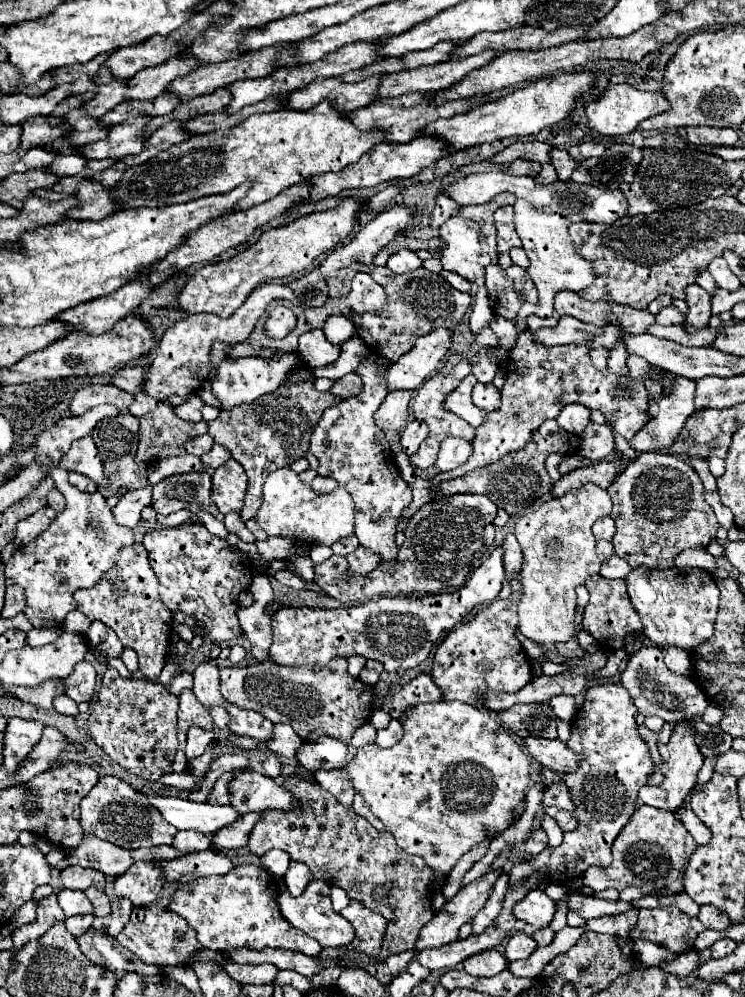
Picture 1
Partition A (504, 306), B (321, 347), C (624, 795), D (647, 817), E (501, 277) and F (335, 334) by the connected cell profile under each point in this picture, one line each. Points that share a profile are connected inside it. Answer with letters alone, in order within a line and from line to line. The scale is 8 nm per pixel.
A E
B
C
D
F

